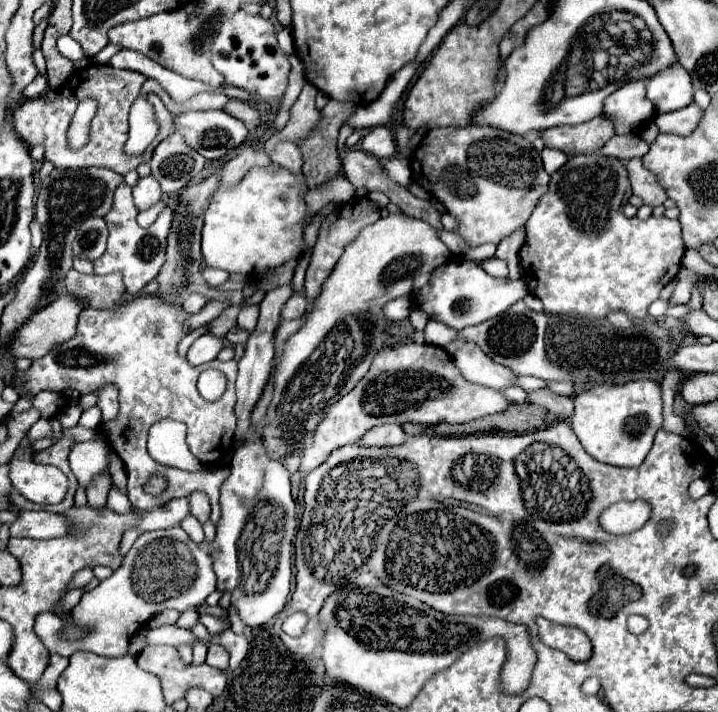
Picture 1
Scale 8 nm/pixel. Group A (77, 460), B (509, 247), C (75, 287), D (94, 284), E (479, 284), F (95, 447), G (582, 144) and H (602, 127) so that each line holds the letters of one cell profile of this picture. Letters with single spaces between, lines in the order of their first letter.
A F
B
C D
E
G H

